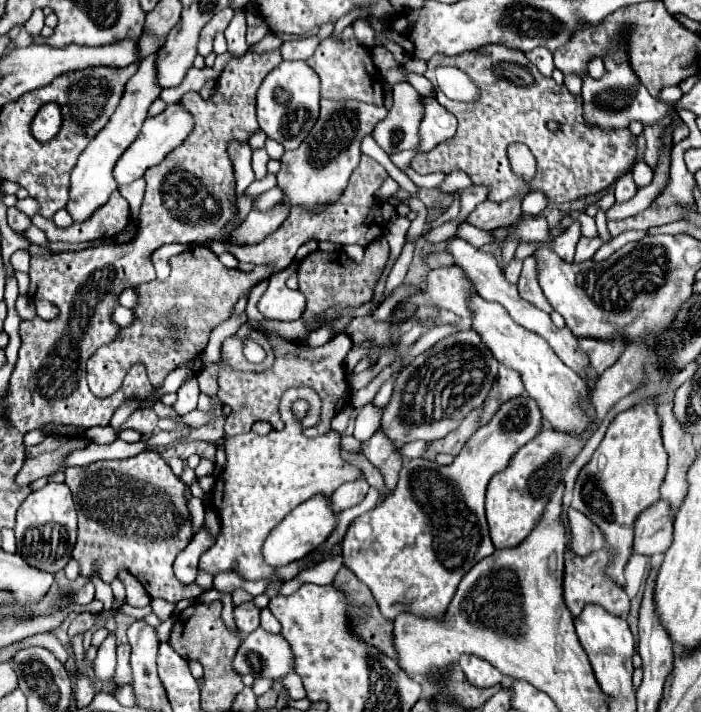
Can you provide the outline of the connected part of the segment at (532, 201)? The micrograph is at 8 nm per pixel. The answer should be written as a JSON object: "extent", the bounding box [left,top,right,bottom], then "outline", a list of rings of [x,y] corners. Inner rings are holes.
{"extent":[521,193,547,217],"outline":[[[529,193],[521,203],[521,211],[525,215],[533,215],[535,217],[545,209],[545,205],[547,205],[547,199],[541,193]]]}

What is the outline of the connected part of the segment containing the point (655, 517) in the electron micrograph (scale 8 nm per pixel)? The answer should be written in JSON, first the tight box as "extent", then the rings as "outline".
{"extent":[633,501,673,557],"outline":[[[665,501],[653,503],[635,521],[633,553],[647,557],[665,553],[671,543],[671,531],[673,531],[673,511]]]}

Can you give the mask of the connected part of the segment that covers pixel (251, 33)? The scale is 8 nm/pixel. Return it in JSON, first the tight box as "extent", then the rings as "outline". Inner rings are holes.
{"extent":[246,23,269,46],"outline":[[[265,23],[265,25],[261,25],[258,27],[248,27],[246,32],[246,42],[249,46],[258,43],[261,41],[265,33],[269,33],[269,25]]]}

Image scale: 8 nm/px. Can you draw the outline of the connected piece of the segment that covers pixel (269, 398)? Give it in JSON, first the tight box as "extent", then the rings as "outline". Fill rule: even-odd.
{"extent":[215,333,353,435],"outline":[[[267,333],[267,337],[273,343],[275,349],[275,363],[271,369],[263,371],[263,373],[243,373],[243,371],[235,371],[231,367],[223,367],[219,373],[219,391],[215,395],[215,399],[223,405],[229,405],[233,411],[227,417],[225,423],[225,435],[239,435],[239,433],[247,433],[251,429],[251,425],[259,419],[265,419],[273,425],[273,429],[283,429],[283,421],[277,413],[281,397],[287,389],[291,387],[311,387],[315,389],[315,393],[321,397],[321,421],[313,427],[313,433],[317,431],[327,433],[331,429],[331,419],[343,409],[343,405],[347,405],[349,399],[349,387],[347,387],[347,379],[345,379],[345,355],[349,353],[349,349],[353,347],[353,341],[347,337],[347,333],[341,333],[337,337],[333,337],[329,343],[325,343],[323,347],[307,347],[301,343],[291,343],[275,333]]]}

